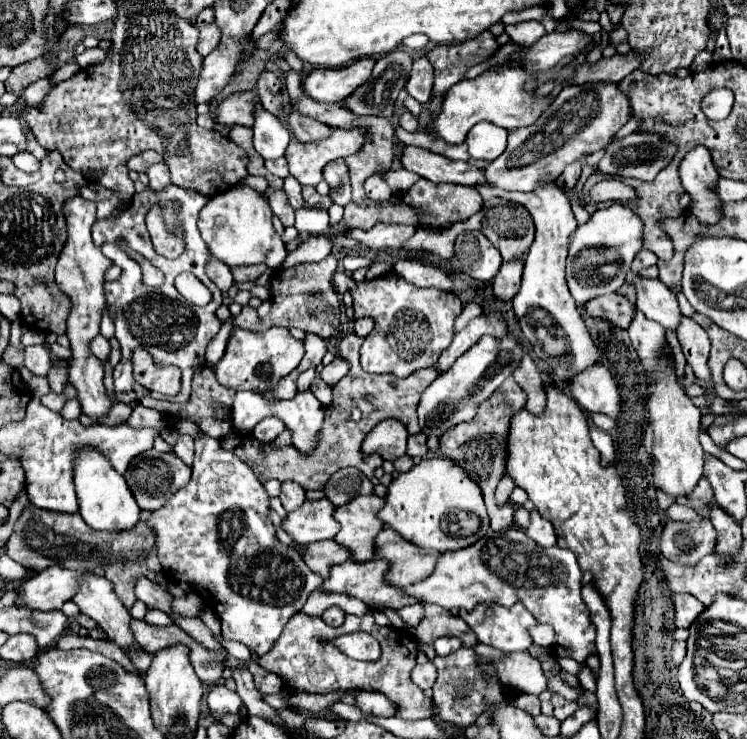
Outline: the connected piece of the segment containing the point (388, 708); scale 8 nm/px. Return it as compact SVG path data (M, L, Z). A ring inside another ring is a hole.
M360 692L360 694L356 694L356 706L364 714L394 716L394 702L390 702L384 694L378 694L378 692Z

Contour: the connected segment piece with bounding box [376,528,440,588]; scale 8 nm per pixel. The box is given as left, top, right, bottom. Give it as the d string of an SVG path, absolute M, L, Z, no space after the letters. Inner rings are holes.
M384 528L376 538L376 556L390 562L390 570L386 574L388 584L404 588L428 578L434 572L440 552L412 546L412 542L406 542L406 538L396 530Z

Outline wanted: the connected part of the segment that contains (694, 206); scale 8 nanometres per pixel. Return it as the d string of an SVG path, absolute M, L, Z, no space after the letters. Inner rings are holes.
M704 146L692 148L680 164L680 178L684 190L690 194L690 212L702 220L706 226L712 226L722 220L724 202L716 194L718 172L712 164L712 156Z

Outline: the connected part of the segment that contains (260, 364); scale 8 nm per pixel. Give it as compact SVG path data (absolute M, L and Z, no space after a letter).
M236 328L228 342L226 354L216 366L216 378L222 386L232 390L268 392L300 364L302 356L304 356L302 342L292 338L292 334L286 328L268 328L266 332Z

